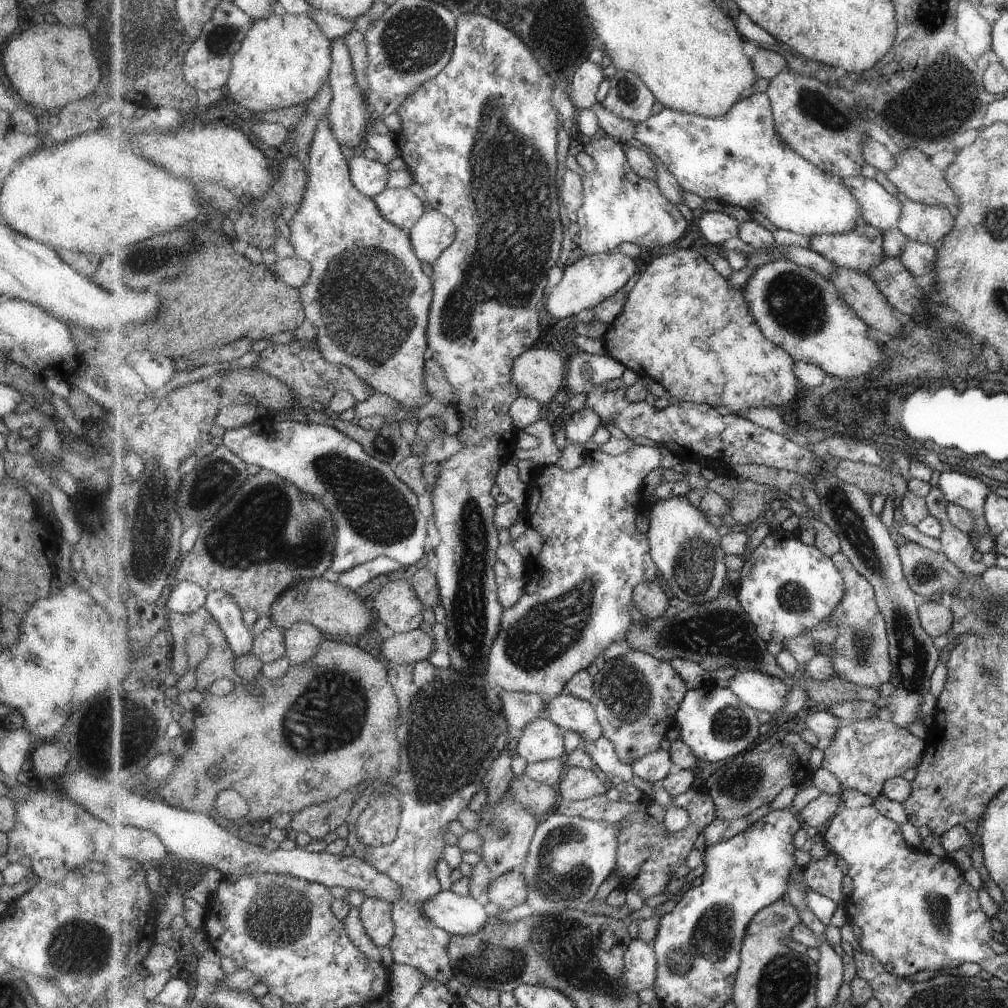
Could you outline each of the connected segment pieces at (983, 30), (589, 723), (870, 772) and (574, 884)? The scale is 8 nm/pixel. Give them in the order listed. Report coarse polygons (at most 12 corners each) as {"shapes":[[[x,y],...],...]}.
{"shapes":[[[973,4],[957,8],[960,34],[974,60],[992,50],[993,26]],[[561,693],[546,698],[545,716],[599,740],[603,726],[592,702]],[[879,719],[842,724],[821,767],[877,798],[918,768],[925,739]],[[559,812],[521,869],[532,914],[583,909],[616,868],[616,824]]]}

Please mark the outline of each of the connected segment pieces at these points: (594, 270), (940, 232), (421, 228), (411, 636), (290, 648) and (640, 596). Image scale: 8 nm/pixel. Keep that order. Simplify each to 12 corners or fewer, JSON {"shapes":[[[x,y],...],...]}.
{"shapes":[[[620,252],[575,260],[546,296],[558,319],[597,308],[643,268]],[[907,199],[898,228],[935,246],[953,229],[947,207]],[[428,207],[410,235],[417,258],[433,266],[457,226]],[[417,629],[383,640],[380,656],[393,664],[428,660],[430,633]],[[312,624],[284,630],[290,665],[307,664],[324,638]],[[658,582],[634,590],[634,606],[646,619],[664,616],[669,599]]]}

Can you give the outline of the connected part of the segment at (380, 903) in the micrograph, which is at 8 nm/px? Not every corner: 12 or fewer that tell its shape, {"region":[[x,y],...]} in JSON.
{"region":[[365,898],[360,920],[378,947],[395,938],[393,904]]}

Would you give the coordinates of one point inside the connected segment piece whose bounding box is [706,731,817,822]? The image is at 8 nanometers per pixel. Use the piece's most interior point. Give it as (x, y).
(742, 784)

